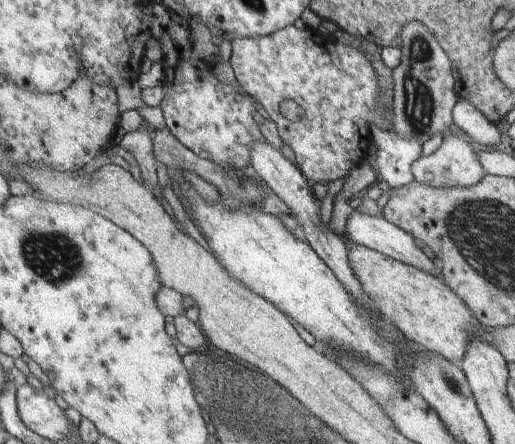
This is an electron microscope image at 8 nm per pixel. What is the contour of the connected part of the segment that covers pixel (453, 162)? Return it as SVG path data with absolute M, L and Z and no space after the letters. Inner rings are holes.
M456 130L445 134L442 145L428 157L420 157L412 165L415 181L434 188L471 187L485 175L481 163L475 157L479 147Z

